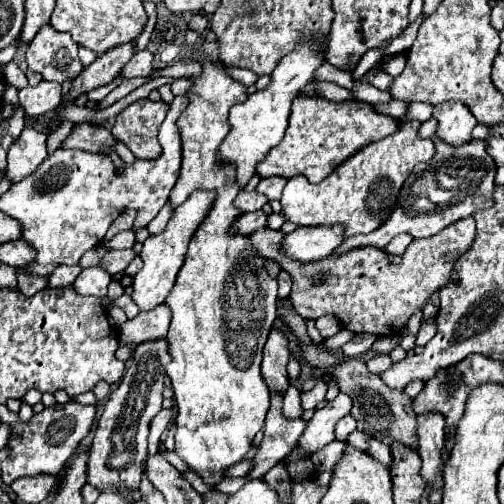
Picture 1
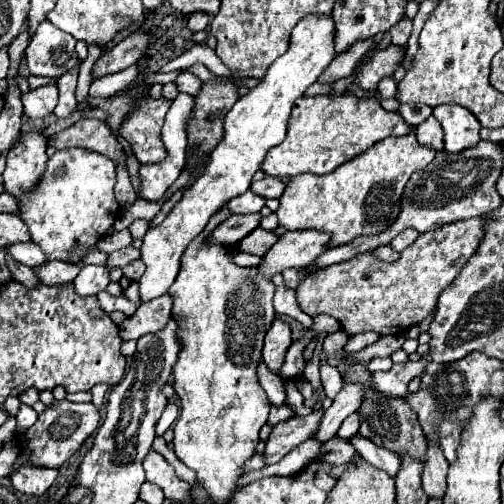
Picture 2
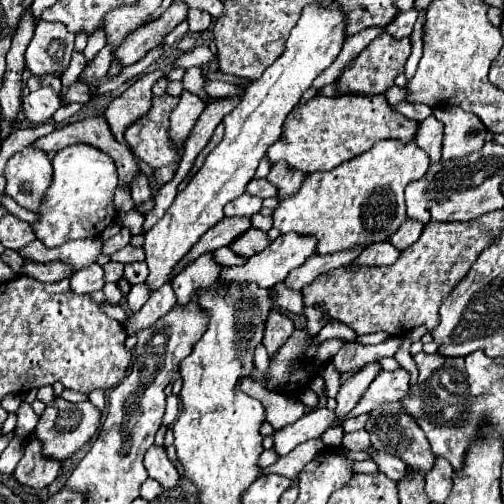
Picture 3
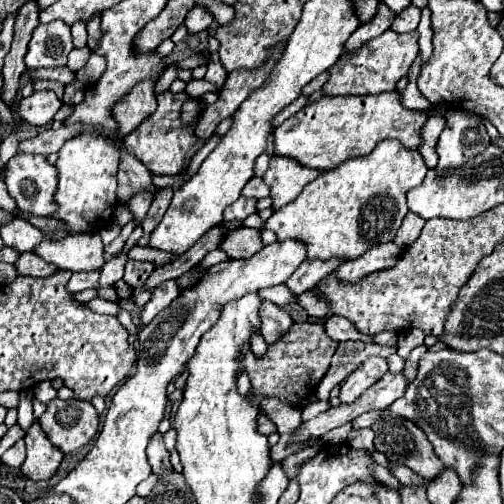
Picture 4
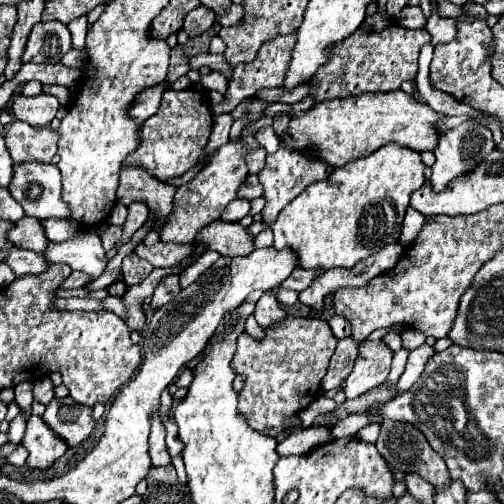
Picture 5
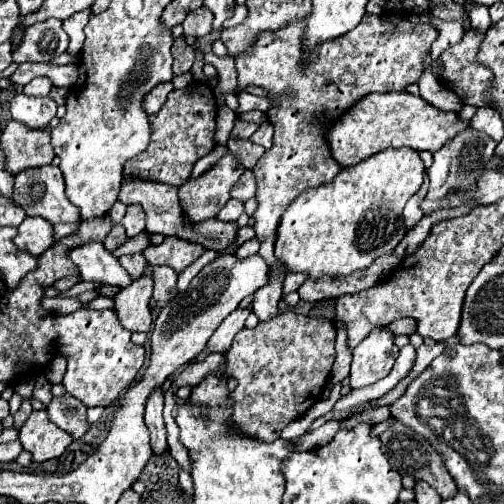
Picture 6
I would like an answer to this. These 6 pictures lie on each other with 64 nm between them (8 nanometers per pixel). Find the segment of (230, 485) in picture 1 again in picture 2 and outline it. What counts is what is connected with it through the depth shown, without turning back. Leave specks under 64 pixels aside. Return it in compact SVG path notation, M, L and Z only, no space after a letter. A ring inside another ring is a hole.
M306 440L306 442L302 442L300 446L296 446L294 450L286 454L278 463L244 474L238 480L238 487L245 486L264 477L275 476L275 474L296 476L296 472L300 472L302 468L306 468L312 460L316 460L320 456L320 448L322 448L322 442Z

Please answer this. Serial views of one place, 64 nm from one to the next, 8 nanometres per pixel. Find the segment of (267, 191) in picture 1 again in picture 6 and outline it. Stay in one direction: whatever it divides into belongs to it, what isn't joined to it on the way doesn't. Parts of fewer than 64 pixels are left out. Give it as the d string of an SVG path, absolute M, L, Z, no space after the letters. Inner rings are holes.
M244 170L244 174L240 176L240 180L232 186L232 192L230 196L236 198L236 200L248 200L248 198L254 198L256 194L256 182L254 182L254 176L250 170Z

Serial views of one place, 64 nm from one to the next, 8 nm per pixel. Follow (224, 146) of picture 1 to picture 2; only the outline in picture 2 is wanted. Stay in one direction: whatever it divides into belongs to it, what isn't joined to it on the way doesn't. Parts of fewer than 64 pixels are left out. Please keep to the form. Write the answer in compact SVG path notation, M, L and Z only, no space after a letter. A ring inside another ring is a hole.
M308 14L292 30L288 52L268 68L266 76L260 80L258 86L250 88L248 94L238 98L238 102L228 110L222 120L224 138L212 150L202 174L192 186L186 188L186 192L168 212L164 222L160 226L150 228L144 236L144 244L140 248L142 262L146 264L146 272L140 278L140 298L144 302L168 292L168 288L176 280L176 274L180 270L180 258L188 244L206 228L208 220L216 212L220 212L220 208L228 200L244 194L250 188L252 176L260 168L266 152L284 140L292 104L304 94L310 84L318 80L318 76L336 56L332 36L336 36L336 22L332 20L332 14Z

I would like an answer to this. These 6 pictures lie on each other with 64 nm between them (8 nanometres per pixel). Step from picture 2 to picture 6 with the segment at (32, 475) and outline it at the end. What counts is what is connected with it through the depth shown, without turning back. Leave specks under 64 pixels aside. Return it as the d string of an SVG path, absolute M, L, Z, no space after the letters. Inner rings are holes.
M34 410L22 424L18 440L24 450L32 452L34 462L44 462L60 456L70 446L72 436L62 428L56 428L56 424L48 420L46 410Z

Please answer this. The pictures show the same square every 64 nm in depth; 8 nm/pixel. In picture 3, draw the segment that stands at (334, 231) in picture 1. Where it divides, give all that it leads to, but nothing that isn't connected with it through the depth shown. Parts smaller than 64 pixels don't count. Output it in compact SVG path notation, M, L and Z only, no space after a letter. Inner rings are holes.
M284 234L278 236L264 252L250 256L244 266L226 266L220 272L220 284L214 288L214 294L226 296L230 286L246 286L246 284L260 284L260 288L272 288L278 282L284 282L286 276L304 264L304 260L314 252L316 240L312 236L298 236L298 234Z

